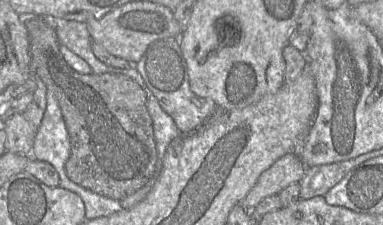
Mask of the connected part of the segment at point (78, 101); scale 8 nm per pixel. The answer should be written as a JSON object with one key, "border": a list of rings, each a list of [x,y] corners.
{"border":[[[23,17],[26,20],[25,26],[27,28],[29,34],[29,44],[30,44],[30,61],[32,68],[32,77],[37,78],[42,81],[46,86],[46,89],[50,89],[56,95],[56,98],[59,103],[59,107],[62,112],[63,119],[66,124],[66,128],[68,130],[69,138],[70,138],[70,148],[71,154],[65,164],[65,171],[68,178],[74,183],[82,186],[85,189],[88,189],[94,193],[100,194],[102,196],[114,199],[114,200],[122,200],[127,196],[133,194],[135,191],[143,187],[146,183],[148,183],[154,176],[154,172],[156,169],[157,163],[157,150],[156,150],[156,142],[153,132],[153,122],[152,118],[148,112],[147,108],[147,96],[144,90],[140,87],[140,85],[135,82],[130,77],[124,74],[117,73],[103,73],[103,74],[81,74],[72,69],[68,63],[63,58],[59,46],[60,43],[58,41],[56,30],[55,30],[55,22],[44,19],[41,17]]]}

